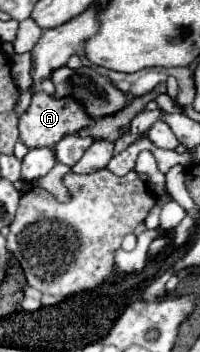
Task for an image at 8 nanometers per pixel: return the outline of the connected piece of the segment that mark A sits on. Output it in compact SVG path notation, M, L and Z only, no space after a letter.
M36 91L26 113L20 117L20 141L26 147L50 147L62 137L72 135L92 123L92 117L86 113L86 107L74 97L52 97L46 91Z

